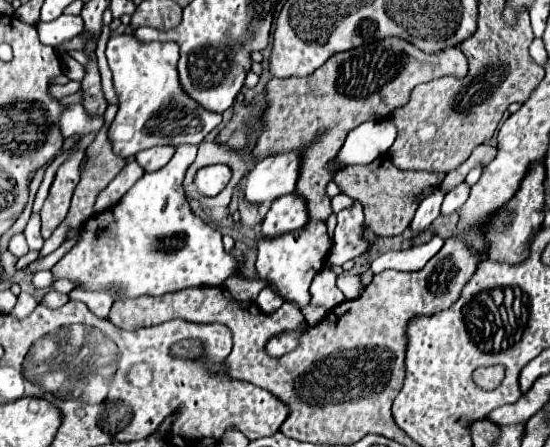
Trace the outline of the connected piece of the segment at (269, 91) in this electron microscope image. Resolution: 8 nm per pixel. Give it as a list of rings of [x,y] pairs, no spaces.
[[[385,38],[371,46],[339,52],[305,78],[273,78],[265,86],[267,106],[251,124],[257,138],[253,158],[263,160],[297,150],[301,154],[301,168],[295,194],[307,202],[311,220],[327,220],[333,210],[325,194],[325,184],[335,174],[335,170],[329,170],[329,162],[337,156],[347,132],[361,122],[389,116],[393,108],[409,98],[409,92],[417,84],[441,76],[467,76],[467,58],[459,48],[425,54],[401,38]]]

